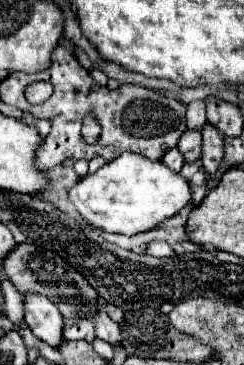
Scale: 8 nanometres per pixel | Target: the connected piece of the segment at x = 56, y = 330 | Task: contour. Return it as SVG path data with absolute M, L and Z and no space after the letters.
M37 292L23 294L25 300L25 322L37 338L51 346L61 344L61 330L65 326L59 308L45 296L35 296Z

